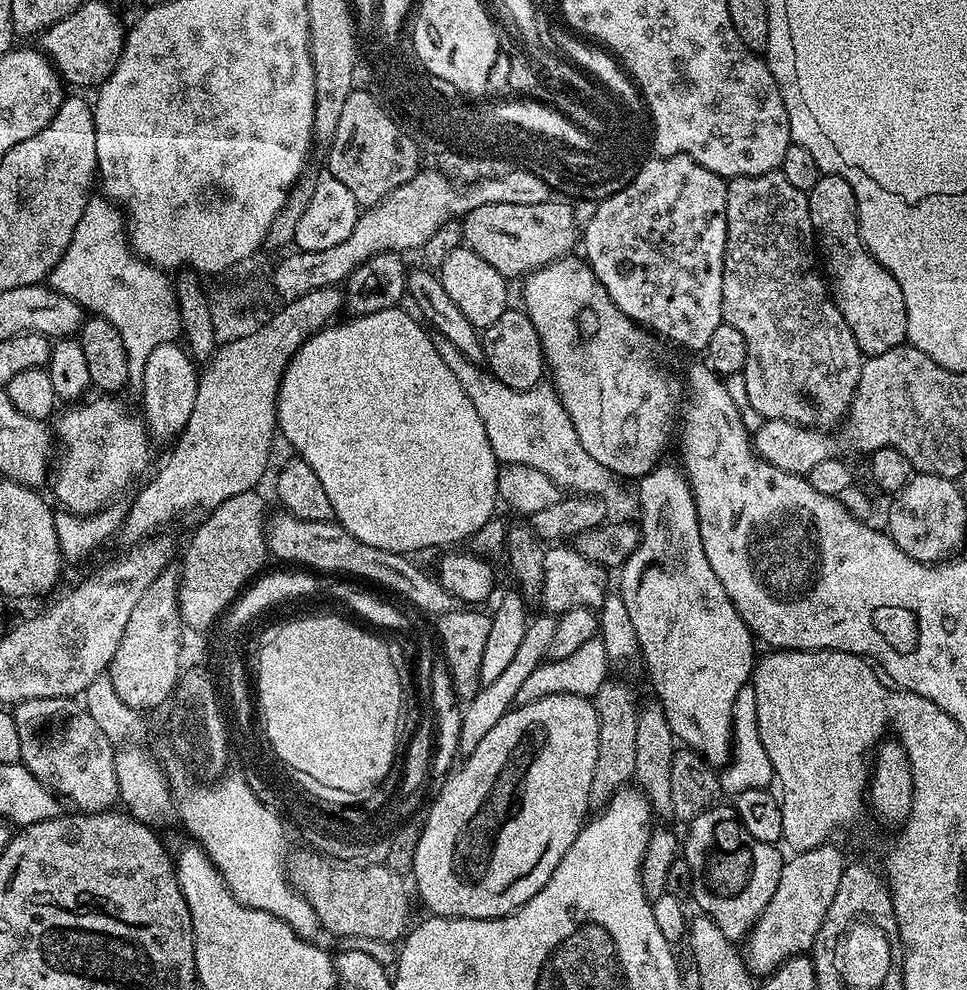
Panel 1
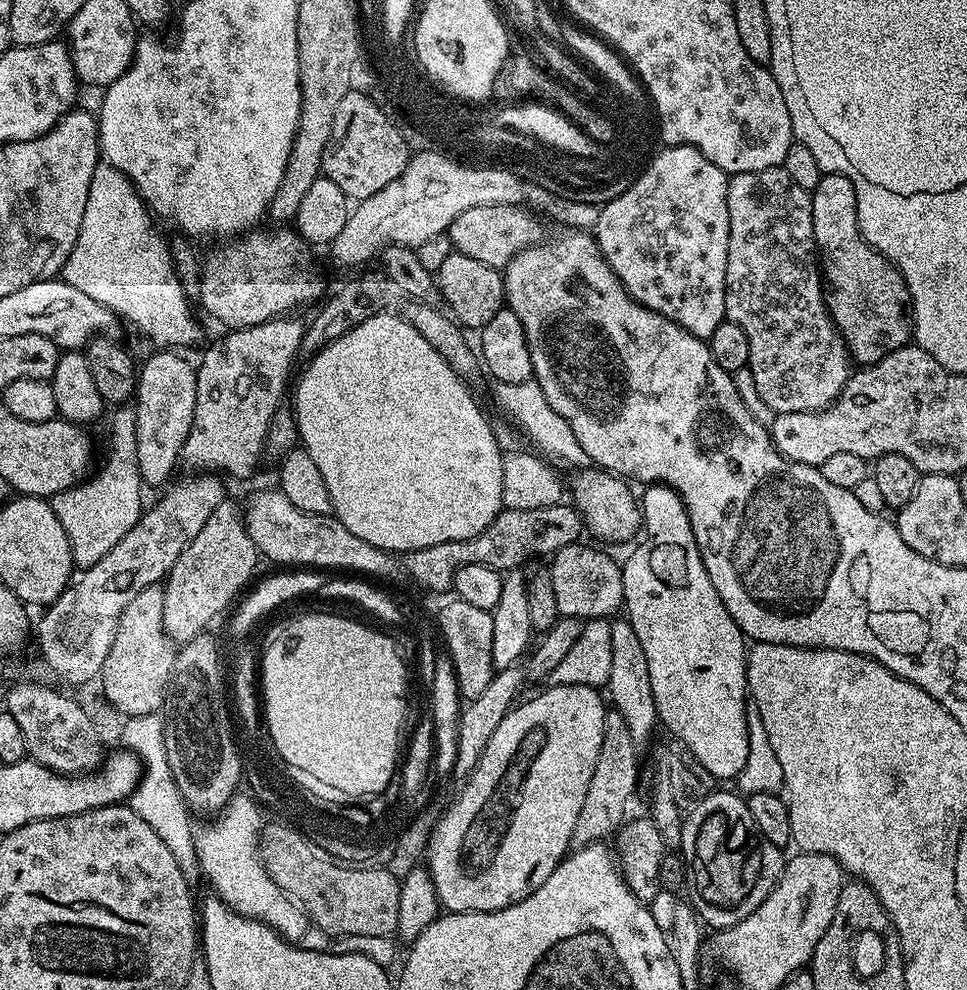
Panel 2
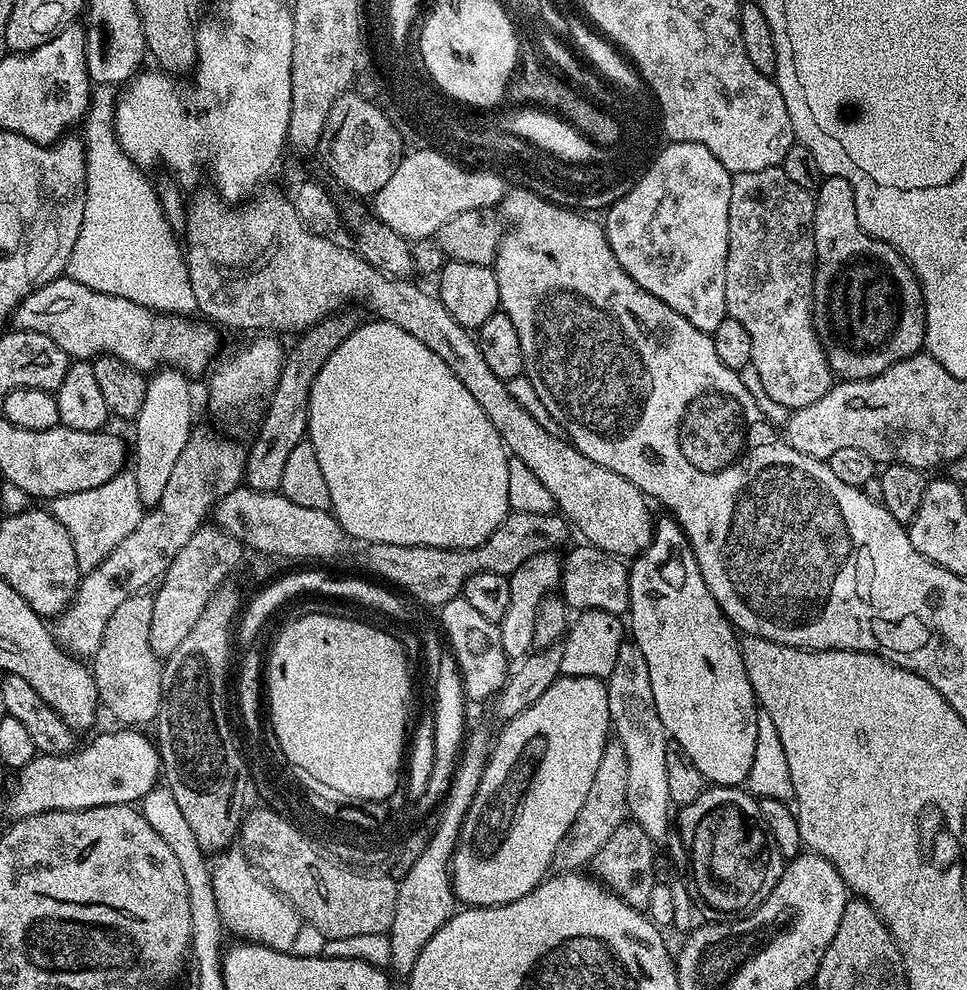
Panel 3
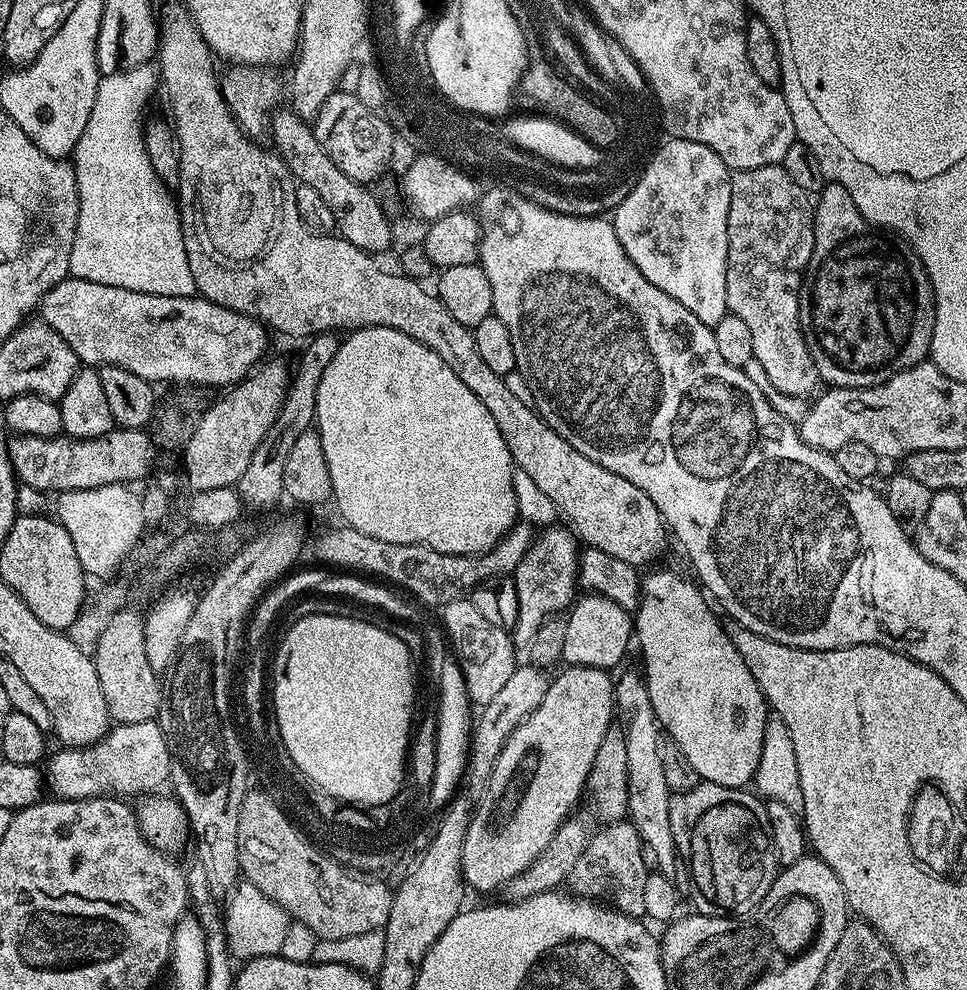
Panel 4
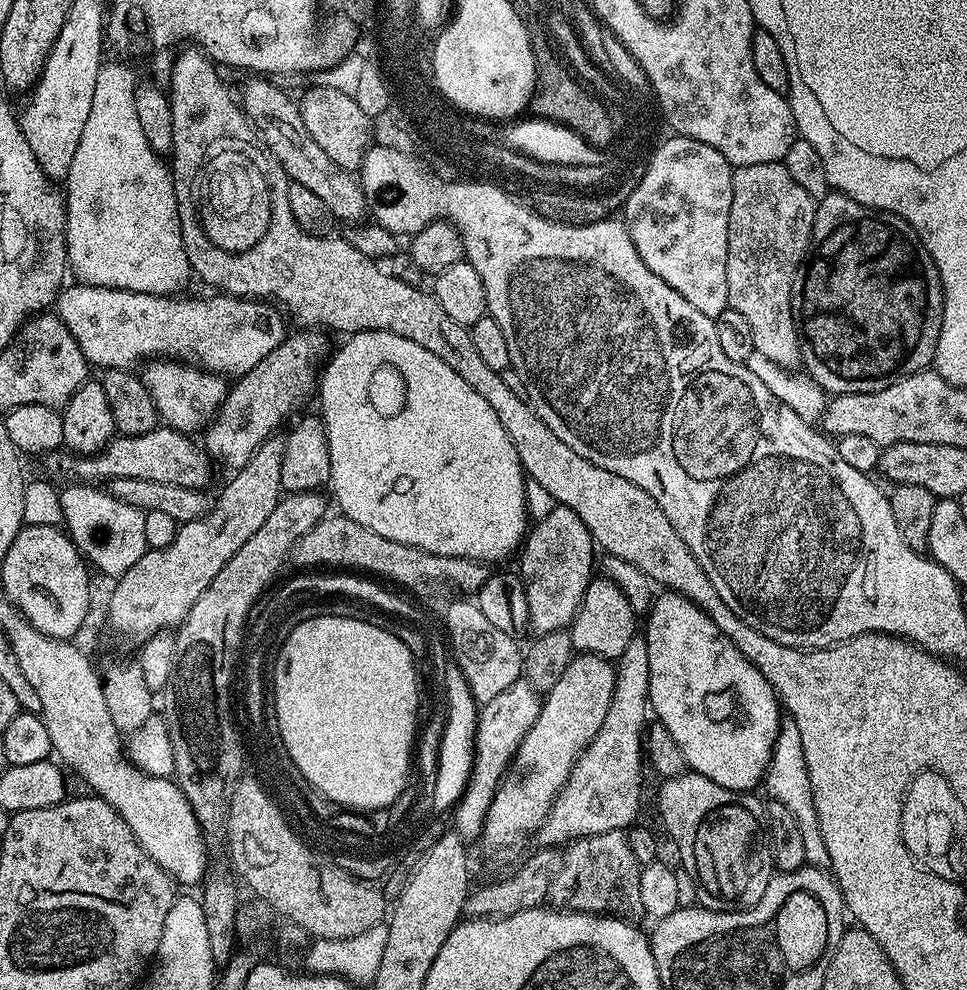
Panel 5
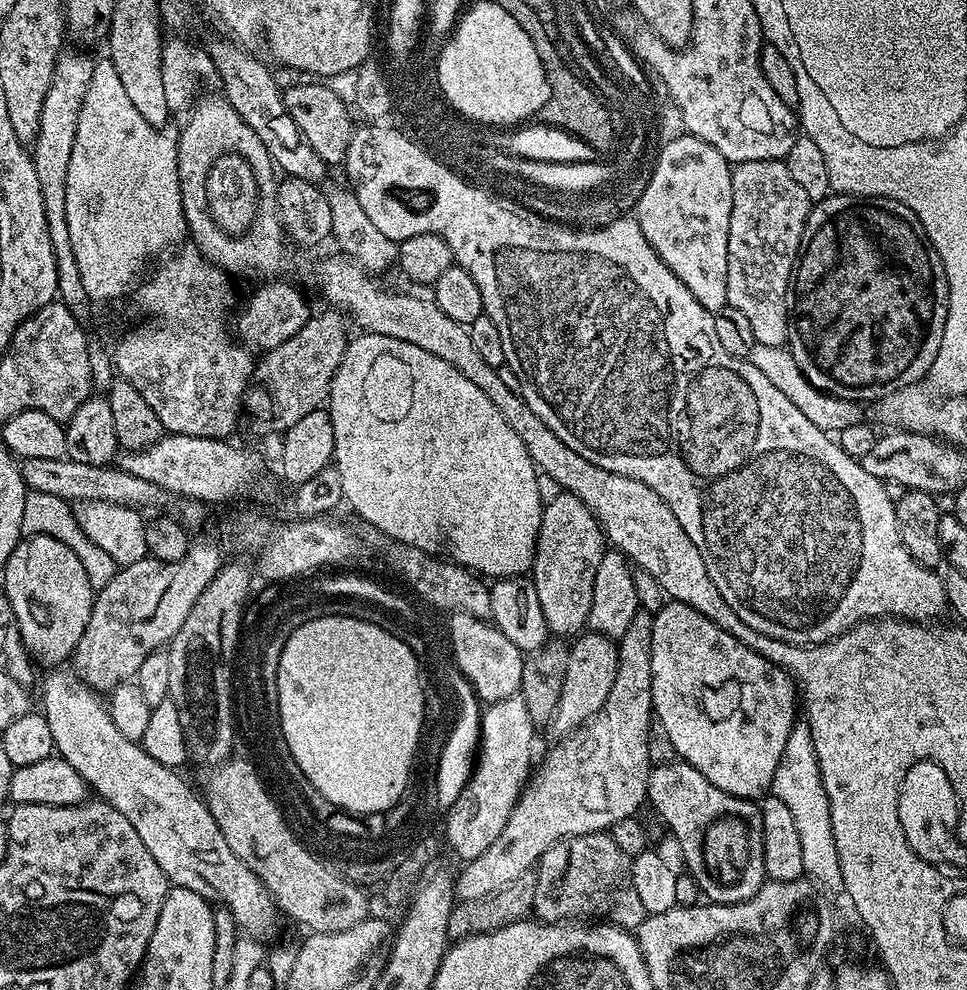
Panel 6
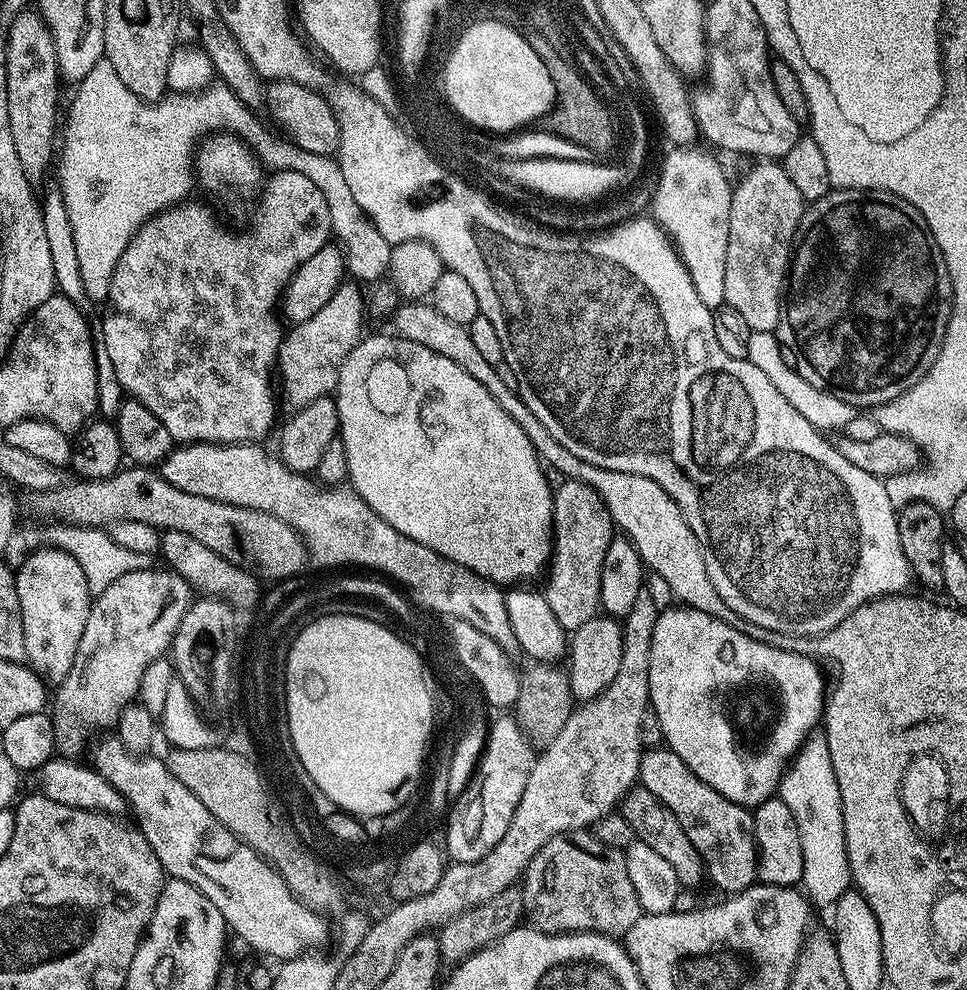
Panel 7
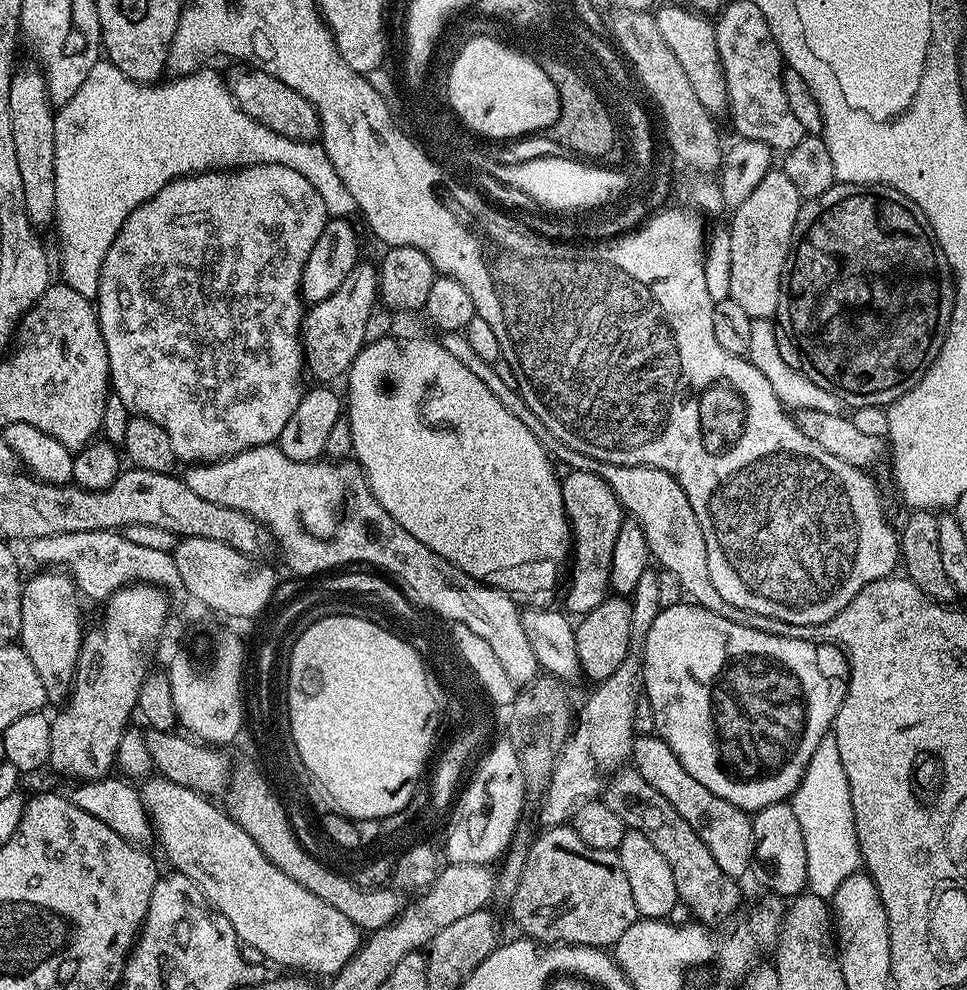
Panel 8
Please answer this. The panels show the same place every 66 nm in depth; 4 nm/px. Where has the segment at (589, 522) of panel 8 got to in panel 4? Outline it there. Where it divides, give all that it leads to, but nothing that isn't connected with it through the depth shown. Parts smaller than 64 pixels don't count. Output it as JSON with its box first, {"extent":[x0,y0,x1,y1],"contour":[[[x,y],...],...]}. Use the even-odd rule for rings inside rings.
{"extent":[510,527,582,650],"contour":[[[545,527],[533,539],[530,550],[522,558],[522,562],[518,562],[514,573],[516,593],[518,594],[518,618],[516,625],[510,629],[510,635],[512,643],[520,650],[527,649],[528,645],[532,643],[534,634],[538,634],[538,629],[542,627],[542,622],[563,613],[578,596],[576,575],[580,569],[582,548],[571,527],[556,527]]]}

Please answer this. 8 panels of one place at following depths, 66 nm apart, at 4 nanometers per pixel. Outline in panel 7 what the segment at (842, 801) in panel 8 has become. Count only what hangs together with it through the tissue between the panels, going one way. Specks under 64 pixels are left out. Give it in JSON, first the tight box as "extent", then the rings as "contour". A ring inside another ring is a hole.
{"extent":[778,730,852,909],"contour":[[[822,730],[808,733],[799,752],[792,757],[787,772],[780,779],[778,799],[786,802],[794,822],[798,822],[798,838],[802,838],[802,891],[817,909],[831,909],[844,892],[849,891],[852,872],[846,858],[846,838],[842,826],[842,794],[838,794],[838,778],[834,778],[834,765],[830,762],[830,746],[826,746],[826,734]]]}

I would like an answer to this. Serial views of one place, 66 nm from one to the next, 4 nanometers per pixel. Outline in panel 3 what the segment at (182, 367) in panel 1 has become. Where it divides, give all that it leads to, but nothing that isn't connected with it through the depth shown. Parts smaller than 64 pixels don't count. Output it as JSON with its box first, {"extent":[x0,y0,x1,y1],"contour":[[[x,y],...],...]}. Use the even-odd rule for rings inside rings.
{"extent":[134,367,194,509],"contour":[[[161,367],[148,376],[146,386],[146,402],[142,402],[142,410],[138,410],[134,421],[136,427],[136,452],[134,448],[134,460],[136,456],[136,475],[138,495],[145,509],[153,508],[162,498],[162,490],[166,490],[166,482],[170,478],[170,470],[174,470],[174,462],[178,462],[182,450],[186,450],[186,442],[190,438],[194,421],[192,421],[192,388],[189,377],[178,368]]]}

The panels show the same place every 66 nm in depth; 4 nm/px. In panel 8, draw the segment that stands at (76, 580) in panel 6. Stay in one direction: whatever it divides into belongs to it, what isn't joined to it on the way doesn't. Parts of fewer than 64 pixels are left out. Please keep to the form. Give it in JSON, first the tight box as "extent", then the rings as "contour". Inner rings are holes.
{"extent":[19,570,85,706],"contour":[[[42,570],[37,576],[23,581],[20,597],[22,598],[22,630],[19,645],[24,653],[34,662],[34,670],[38,670],[38,678],[42,678],[42,686],[48,695],[48,704],[60,706],[67,701],[68,693],[72,690],[72,683],[76,677],[78,654],[84,641],[85,625],[80,625],[80,600],[75,581],[64,570]]]}

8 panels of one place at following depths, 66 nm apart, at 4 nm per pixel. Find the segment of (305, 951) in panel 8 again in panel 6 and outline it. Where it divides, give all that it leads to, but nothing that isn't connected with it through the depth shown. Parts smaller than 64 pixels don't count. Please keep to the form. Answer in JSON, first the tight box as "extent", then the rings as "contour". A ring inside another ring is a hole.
{"extent":[42,670,278,938],"contour":[[[52,670],[44,680],[44,705],[42,711],[46,722],[50,722],[50,734],[54,734],[56,743],[55,751],[63,760],[70,762],[78,774],[87,782],[89,789],[106,804],[113,804],[118,814],[124,815],[138,830],[138,838],[150,850],[154,862],[162,866],[162,874],[166,874],[169,885],[189,888],[209,902],[219,902],[223,907],[234,914],[237,929],[243,930],[247,935],[257,938],[272,936],[276,932],[276,916],[278,907],[272,899],[270,890],[226,846],[226,838],[222,838],[222,830],[218,830],[218,822],[210,814],[207,804],[203,799],[183,780],[177,769],[162,766],[139,743],[125,738],[114,726],[114,718],[110,718],[107,707],[102,706],[101,693],[95,688],[88,687],[75,671],[60,672],[64,670]]]}

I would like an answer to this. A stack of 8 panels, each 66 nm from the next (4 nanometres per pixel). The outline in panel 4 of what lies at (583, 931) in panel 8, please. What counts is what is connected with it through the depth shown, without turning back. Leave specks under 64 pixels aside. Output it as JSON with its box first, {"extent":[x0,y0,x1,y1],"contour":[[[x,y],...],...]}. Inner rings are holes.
{"extent":[570,819,649,917],"contour":[[[627,819],[608,822],[603,827],[601,832],[599,829],[593,835],[582,858],[578,858],[578,866],[574,866],[570,877],[571,891],[589,900],[603,902],[628,916],[643,917],[646,910],[646,878],[649,874],[646,862],[642,862],[645,843]]]}

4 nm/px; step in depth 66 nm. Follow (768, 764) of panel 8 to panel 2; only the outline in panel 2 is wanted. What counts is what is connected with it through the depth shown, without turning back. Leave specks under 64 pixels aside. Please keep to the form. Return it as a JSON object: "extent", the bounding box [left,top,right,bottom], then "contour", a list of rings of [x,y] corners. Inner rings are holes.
{"extent":[623,484,748,781],"contour":[[[649,484],[643,489],[642,496],[642,532],[648,535],[636,549],[628,556],[628,561],[623,561],[624,570],[624,607],[626,619],[632,624],[638,641],[642,644],[643,653],[646,654],[646,663],[650,670],[650,687],[654,694],[659,723],[668,727],[673,732],[675,739],[681,745],[688,748],[702,764],[715,777],[717,781],[731,781],[746,766],[746,754],[748,753],[748,658],[746,655],[746,637],[740,631],[734,618],[730,618],[730,610],[722,602],[722,598],[716,596],[714,582],[710,582],[710,576],[706,574],[706,566],[700,557],[700,551],[696,545],[696,539],[690,526],[690,518],[682,498],[674,489],[665,484]]]}

